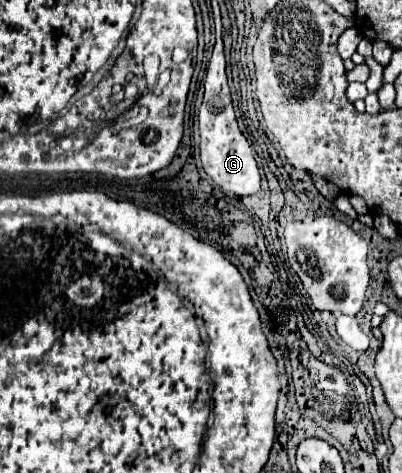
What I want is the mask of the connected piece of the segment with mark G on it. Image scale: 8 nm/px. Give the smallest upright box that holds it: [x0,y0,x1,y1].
[198,41,260,197]

